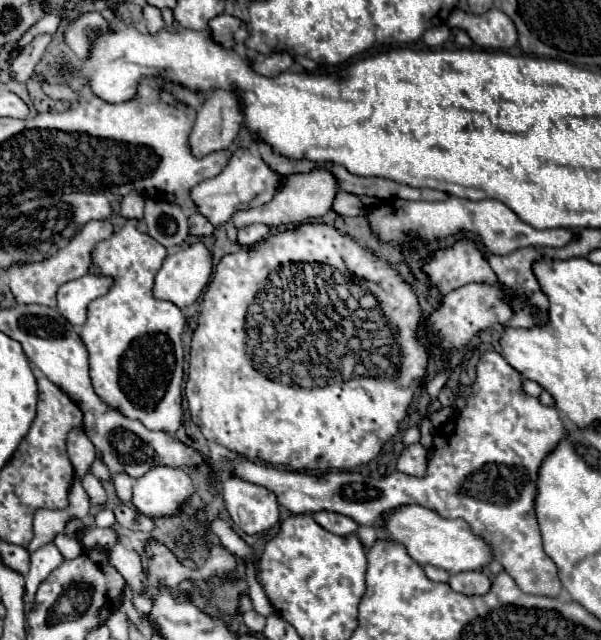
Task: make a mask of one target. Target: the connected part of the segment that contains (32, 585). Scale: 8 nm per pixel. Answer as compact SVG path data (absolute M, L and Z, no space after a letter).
M45 544L43 548L35 550L35 560L31 560L31 574L25 576L25 595L24 605L25 614L27 615L33 608L35 600L35 592L39 588L39 584L63 562L63 556L59 554L55 544Z

